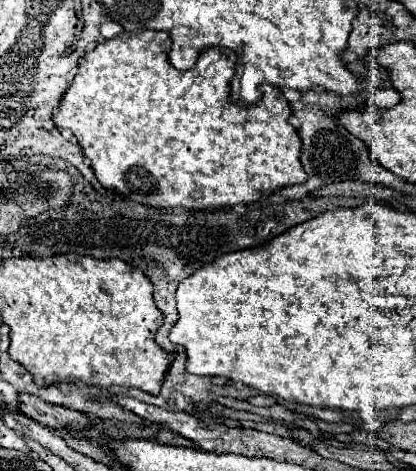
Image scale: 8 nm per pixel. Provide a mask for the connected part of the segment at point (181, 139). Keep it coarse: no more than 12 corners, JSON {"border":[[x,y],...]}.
{"border":[[163,31],[83,55],[53,121],[135,203],[219,209],[307,179],[273,85]]}

